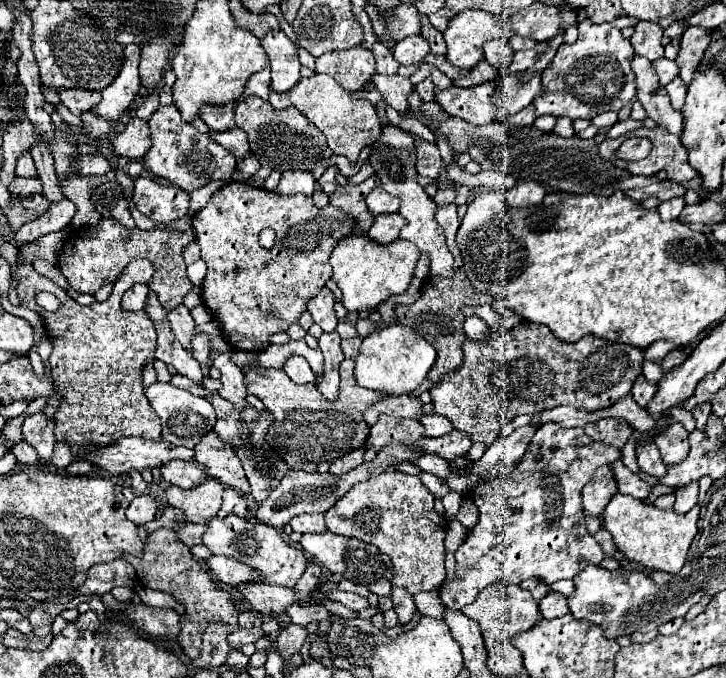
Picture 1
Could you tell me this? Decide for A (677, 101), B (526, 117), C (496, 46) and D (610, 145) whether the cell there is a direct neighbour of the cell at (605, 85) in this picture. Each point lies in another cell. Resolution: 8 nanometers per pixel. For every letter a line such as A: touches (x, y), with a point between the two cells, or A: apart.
A: apart
B: touches (534, 109)
C: apart
D: apart

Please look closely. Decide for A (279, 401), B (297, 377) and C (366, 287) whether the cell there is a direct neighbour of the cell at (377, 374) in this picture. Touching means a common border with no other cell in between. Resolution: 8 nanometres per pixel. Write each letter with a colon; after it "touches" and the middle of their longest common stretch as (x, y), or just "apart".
A: touches (363, 386)
B: apart
C: apart

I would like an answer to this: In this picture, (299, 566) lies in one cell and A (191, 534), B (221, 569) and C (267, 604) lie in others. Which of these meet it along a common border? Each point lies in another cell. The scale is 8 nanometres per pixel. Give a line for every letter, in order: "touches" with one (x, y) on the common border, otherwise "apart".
A: touches (204, 533)
B: touches (241, 562)
C: touches (276, 584)

